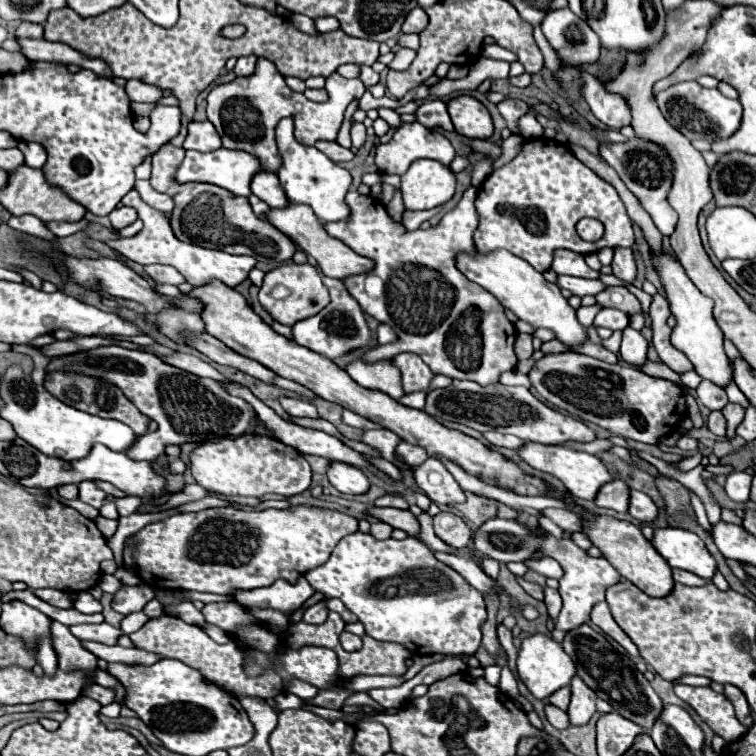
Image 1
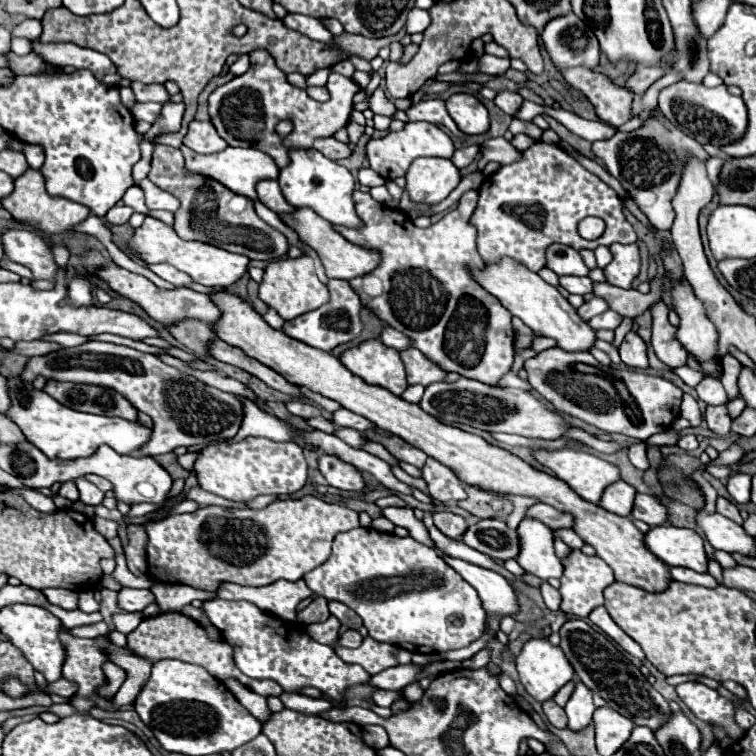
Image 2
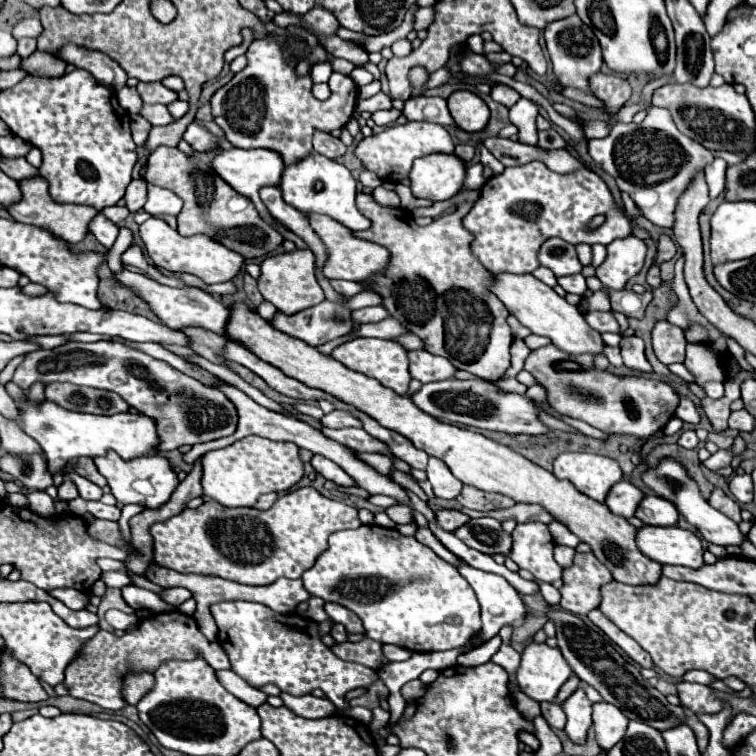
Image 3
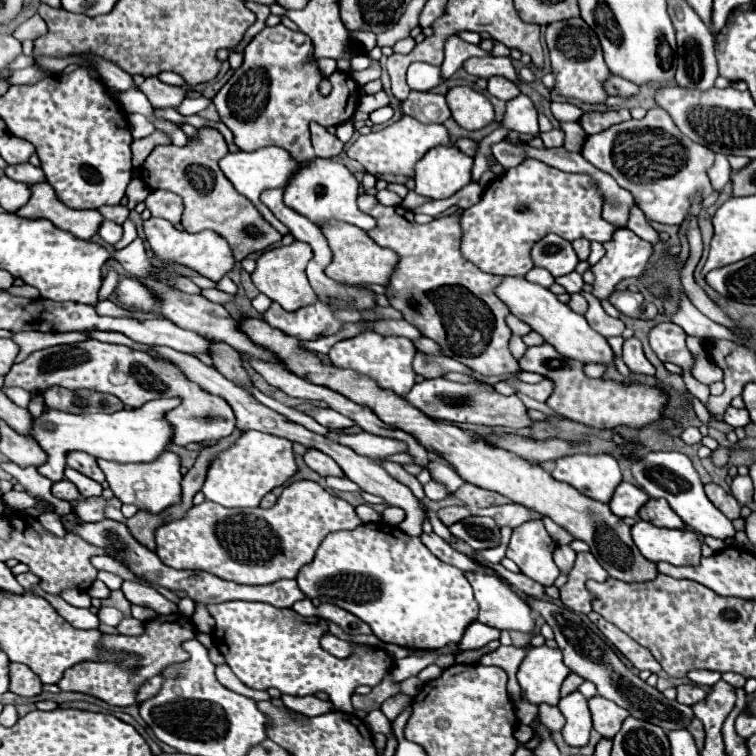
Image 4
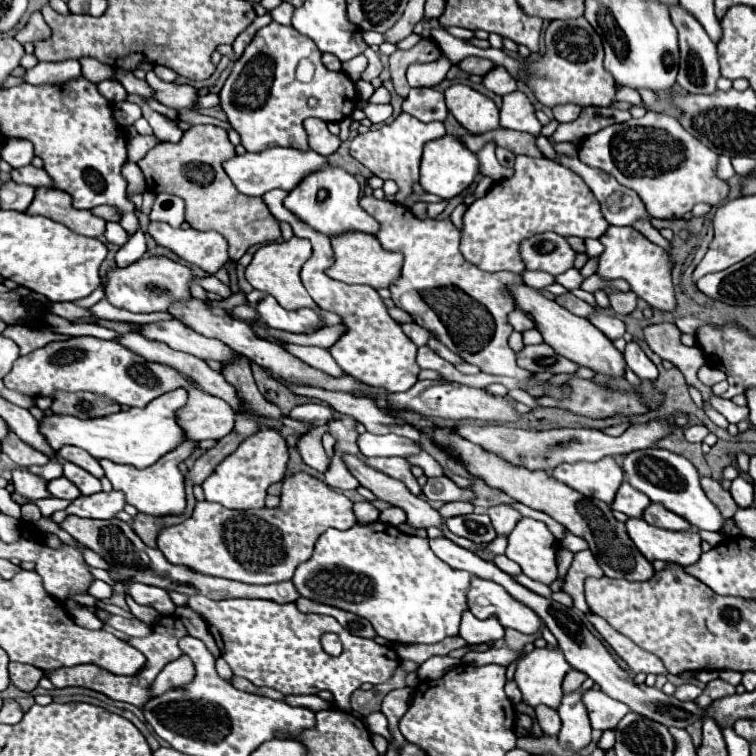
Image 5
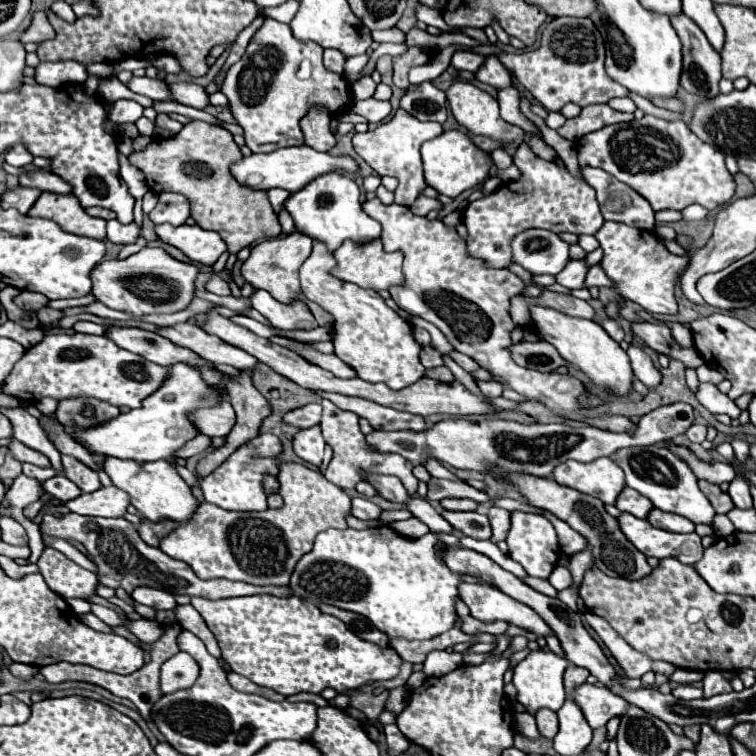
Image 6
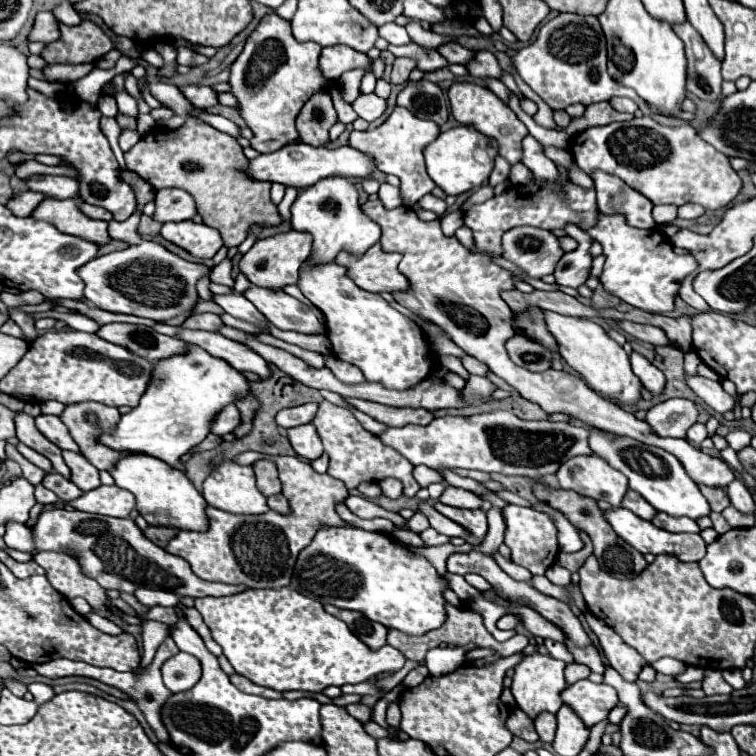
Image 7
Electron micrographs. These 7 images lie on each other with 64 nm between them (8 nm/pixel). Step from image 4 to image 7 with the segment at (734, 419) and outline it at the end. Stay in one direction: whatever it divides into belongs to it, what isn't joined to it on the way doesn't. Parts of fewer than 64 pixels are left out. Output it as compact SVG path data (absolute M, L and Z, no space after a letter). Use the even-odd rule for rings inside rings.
M686 374L686 384L708 404L712 406L716 412L724 414L726 410L732 410L734 408L734 400L730 398L730 394L724 392L722 384L716 380L710 380L710 378L704 378L700 374Z

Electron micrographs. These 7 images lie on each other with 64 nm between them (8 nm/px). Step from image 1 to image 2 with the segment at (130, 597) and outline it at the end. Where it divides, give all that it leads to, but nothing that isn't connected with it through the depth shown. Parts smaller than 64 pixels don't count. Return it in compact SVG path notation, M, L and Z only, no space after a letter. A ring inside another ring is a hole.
M122 588L118 592L118 604L126 612L140 612L146 606L156 602L154 594L150 590L138 590L138 588Z

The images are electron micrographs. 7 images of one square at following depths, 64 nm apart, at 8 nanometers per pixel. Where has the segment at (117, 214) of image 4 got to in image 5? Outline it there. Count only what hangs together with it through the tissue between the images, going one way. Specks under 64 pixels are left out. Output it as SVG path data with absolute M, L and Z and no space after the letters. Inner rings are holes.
M96 206L90 210L94 216L100 216L104 220L112 220L112 222L118 222L120 220L120 214L116 212L116 208L110 208L110 206Z

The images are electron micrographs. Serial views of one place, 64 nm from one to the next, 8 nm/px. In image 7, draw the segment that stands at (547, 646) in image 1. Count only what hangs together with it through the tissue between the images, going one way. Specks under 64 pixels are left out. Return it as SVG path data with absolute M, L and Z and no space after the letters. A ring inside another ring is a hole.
M534 652L530 656L526 656L516 668L514 668L514 676L512 676L512 694L516 698L516 704L520 710L524 710L530 718L536 718L540 712L550 712L556 714L558 708L562 706L560 700L560 690L564 690L566 680L564 680L564 662L556 660L548 654L540 654Z

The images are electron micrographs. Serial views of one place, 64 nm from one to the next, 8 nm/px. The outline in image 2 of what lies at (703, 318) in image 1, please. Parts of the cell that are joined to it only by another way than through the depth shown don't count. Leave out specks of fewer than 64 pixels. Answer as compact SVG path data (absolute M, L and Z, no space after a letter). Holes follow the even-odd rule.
M674 284L672 298L674 298L674 310L680 316L676 338L690 354L696 356L706 374L716 376L722 368L720 368L720 356L716 354L718 332L714 324L706 318L704 308L700 300L694 296L690 286L684 288Z

